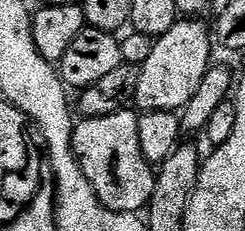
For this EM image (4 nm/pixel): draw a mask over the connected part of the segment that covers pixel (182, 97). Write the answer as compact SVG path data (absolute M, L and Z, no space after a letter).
M180 19L165 35L155 41L153 52L139 70L134 104L144 113L149 111L181 111L193 99L193 91L210 69L213 37L210 26L201 19Z

